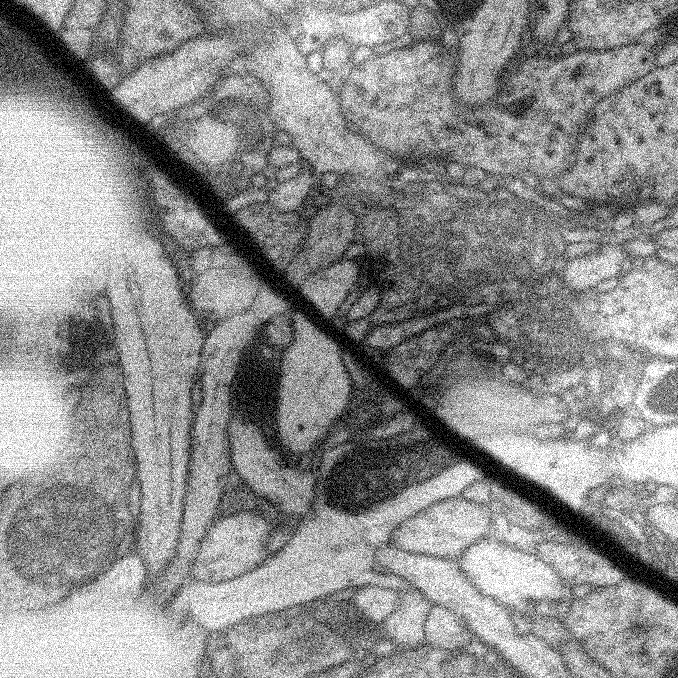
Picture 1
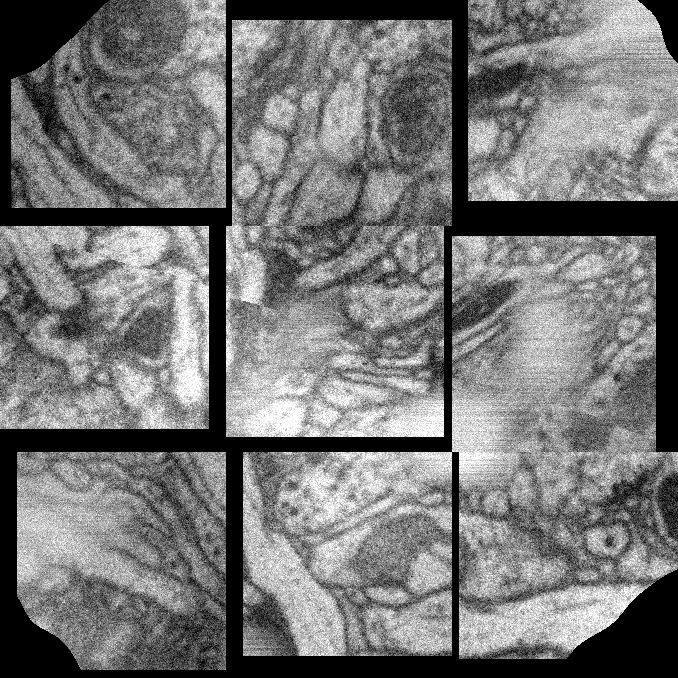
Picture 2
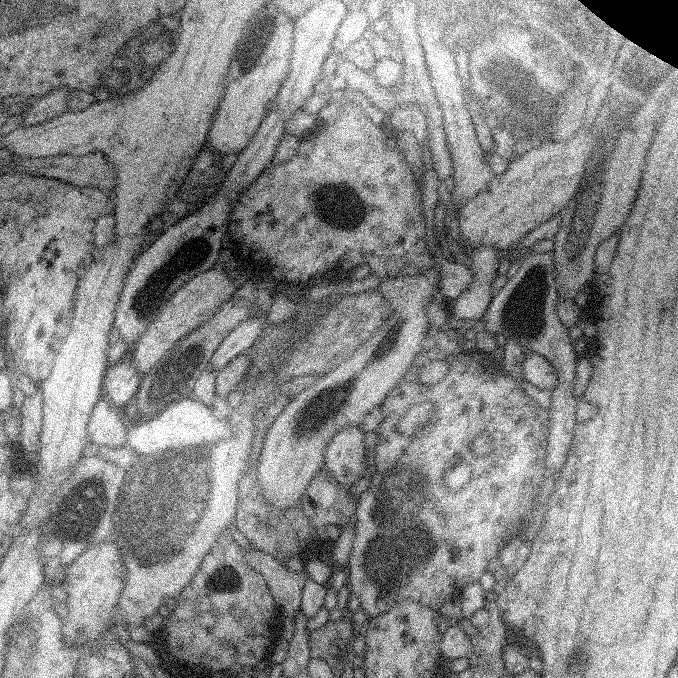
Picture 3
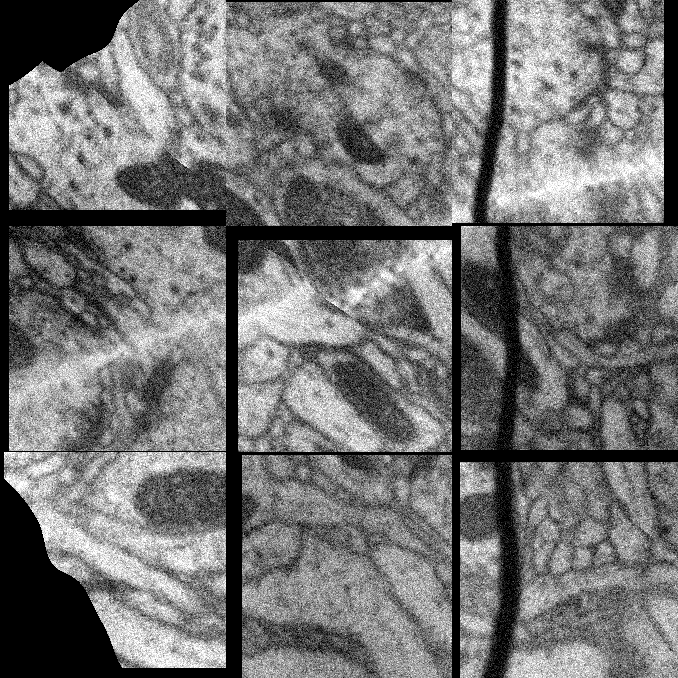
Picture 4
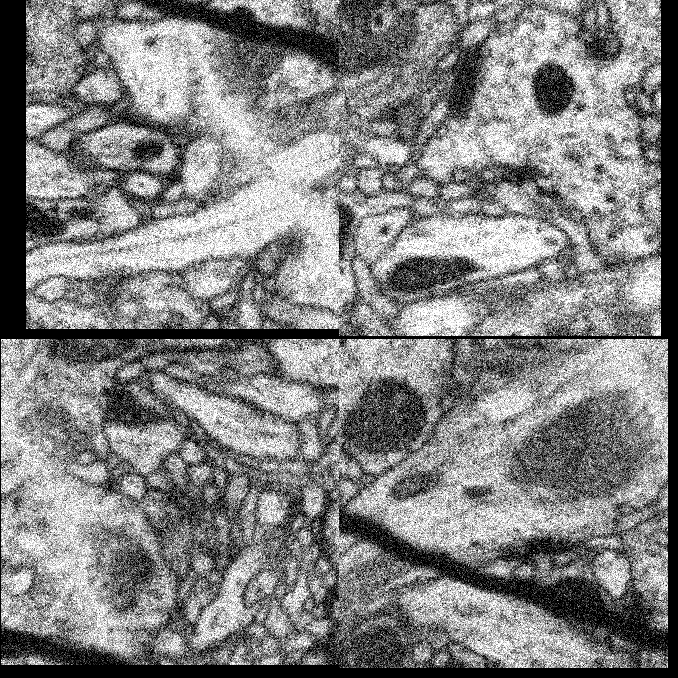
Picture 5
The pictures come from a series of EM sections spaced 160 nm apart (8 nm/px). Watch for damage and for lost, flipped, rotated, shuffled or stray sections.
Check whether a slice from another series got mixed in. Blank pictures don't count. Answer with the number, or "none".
none

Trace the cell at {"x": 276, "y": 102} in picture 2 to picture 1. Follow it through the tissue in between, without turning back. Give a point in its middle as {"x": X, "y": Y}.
{"x": 443, "y": 630}

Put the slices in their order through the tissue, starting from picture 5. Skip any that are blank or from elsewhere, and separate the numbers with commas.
5, 3, 4, 2, 1

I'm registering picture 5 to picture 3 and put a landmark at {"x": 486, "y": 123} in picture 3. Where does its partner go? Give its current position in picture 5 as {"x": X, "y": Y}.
{"x": 398, "y": 21}

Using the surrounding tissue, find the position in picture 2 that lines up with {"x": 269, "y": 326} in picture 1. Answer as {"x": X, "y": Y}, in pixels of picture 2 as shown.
{"x": 280, "y": 381}

